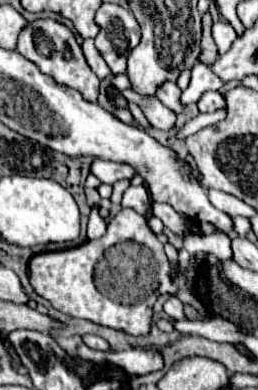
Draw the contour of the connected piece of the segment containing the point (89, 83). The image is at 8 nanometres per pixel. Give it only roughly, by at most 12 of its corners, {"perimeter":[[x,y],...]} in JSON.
{"perimeter":[[52,18],[24,26],[16,50],[58,84],[98,100],[72,28]]}

